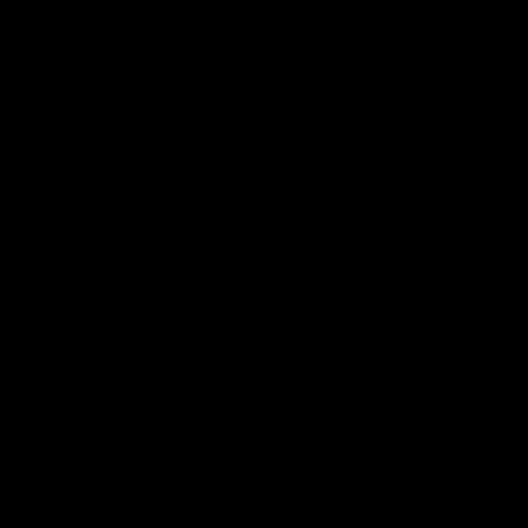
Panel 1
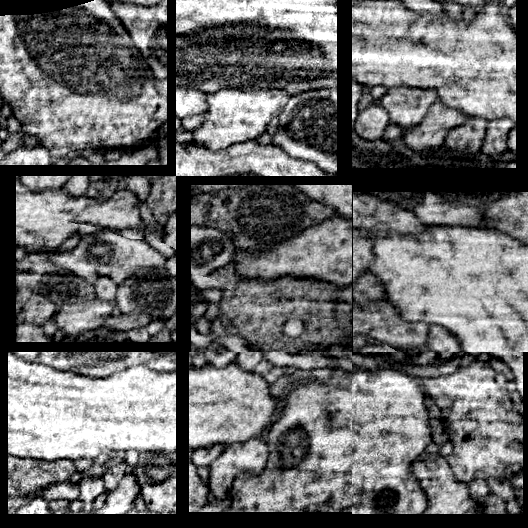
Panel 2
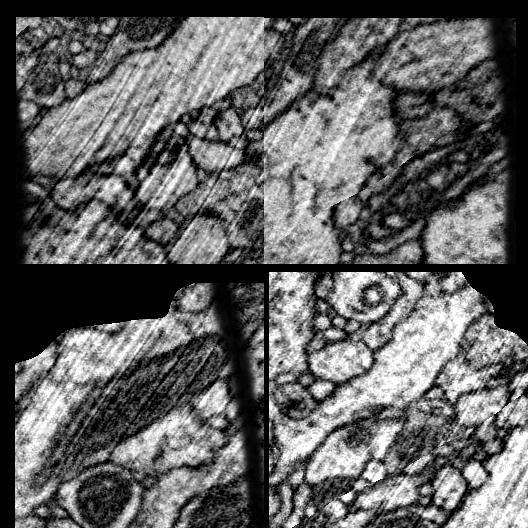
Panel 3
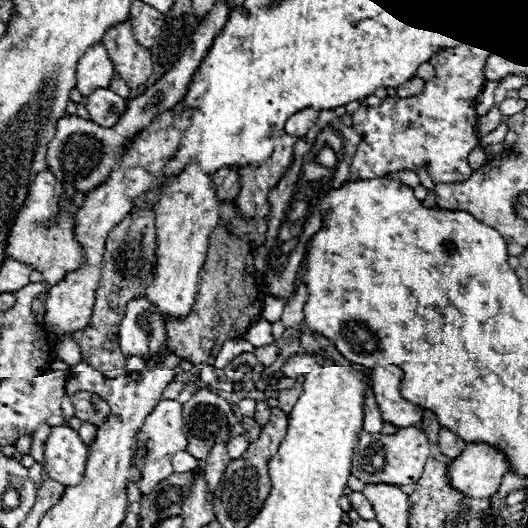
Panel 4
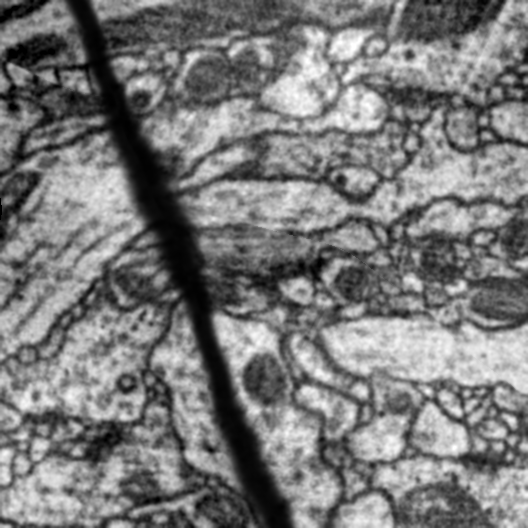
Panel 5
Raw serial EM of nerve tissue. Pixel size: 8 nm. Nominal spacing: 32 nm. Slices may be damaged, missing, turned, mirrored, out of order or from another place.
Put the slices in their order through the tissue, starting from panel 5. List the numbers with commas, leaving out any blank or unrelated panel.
5, 4, 3, 2

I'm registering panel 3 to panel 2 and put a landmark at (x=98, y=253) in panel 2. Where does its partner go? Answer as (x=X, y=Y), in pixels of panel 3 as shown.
(x=361, y=437)

